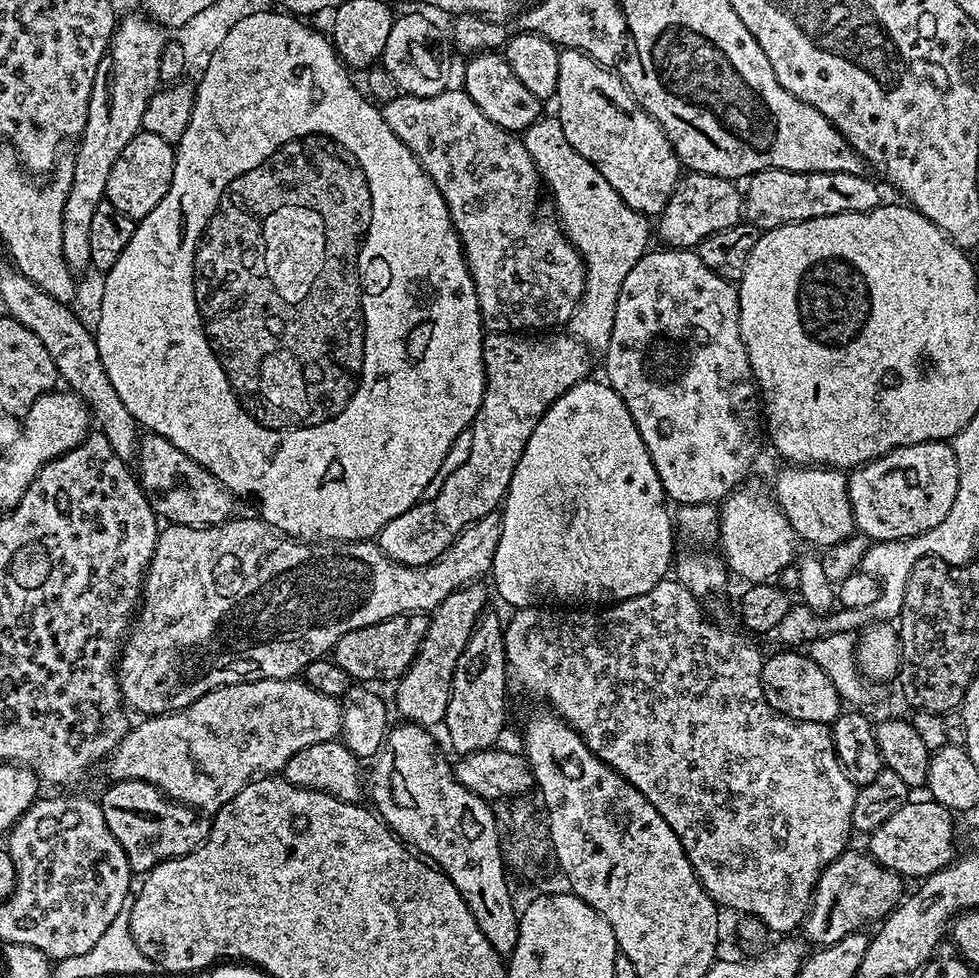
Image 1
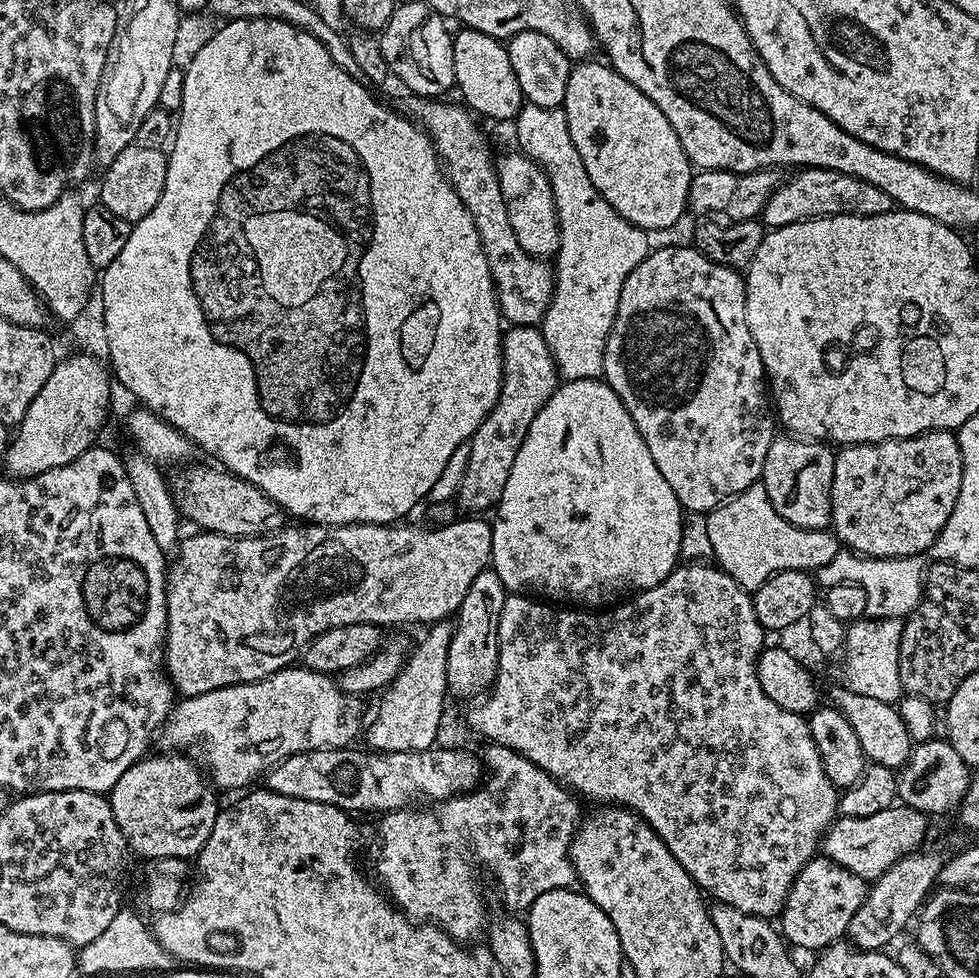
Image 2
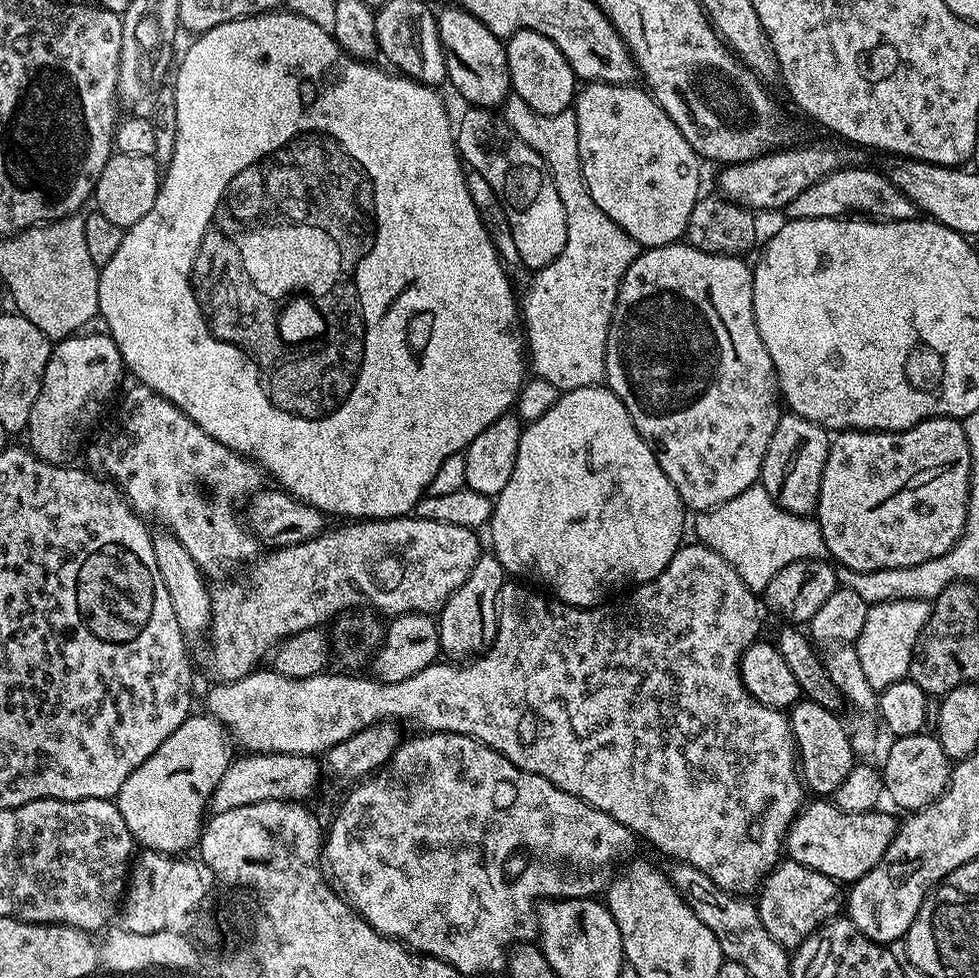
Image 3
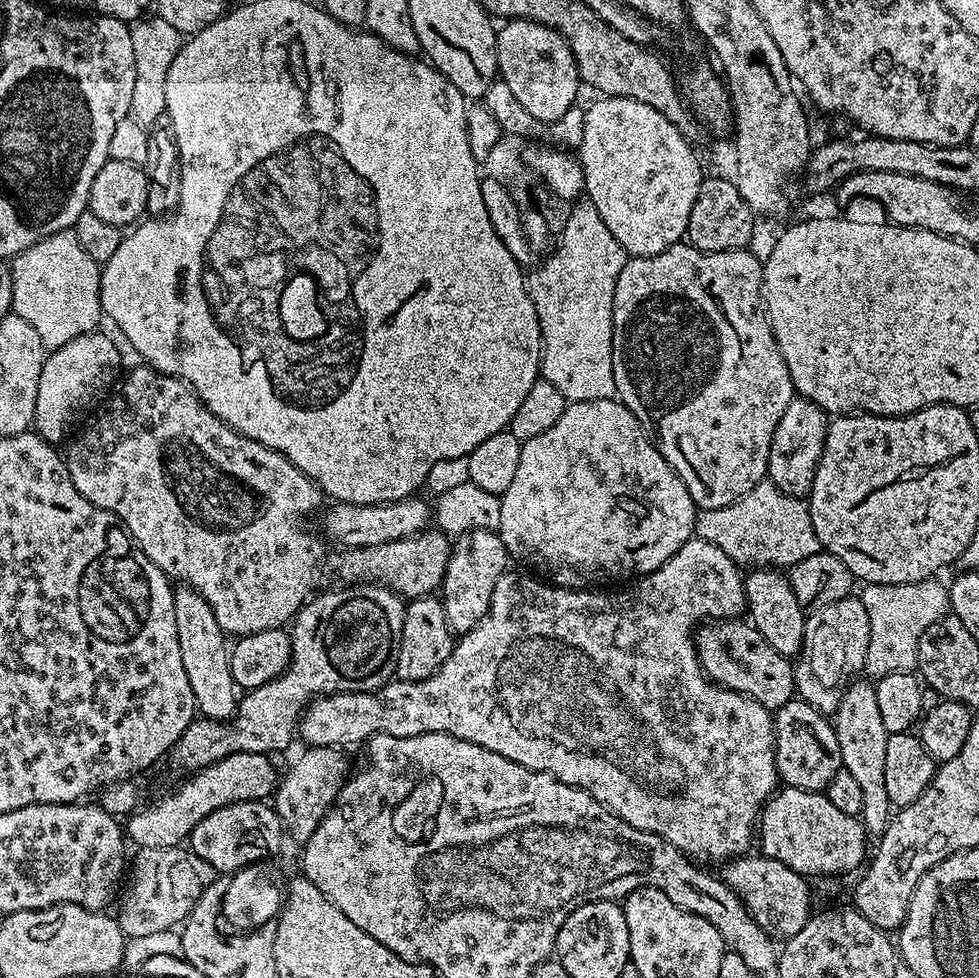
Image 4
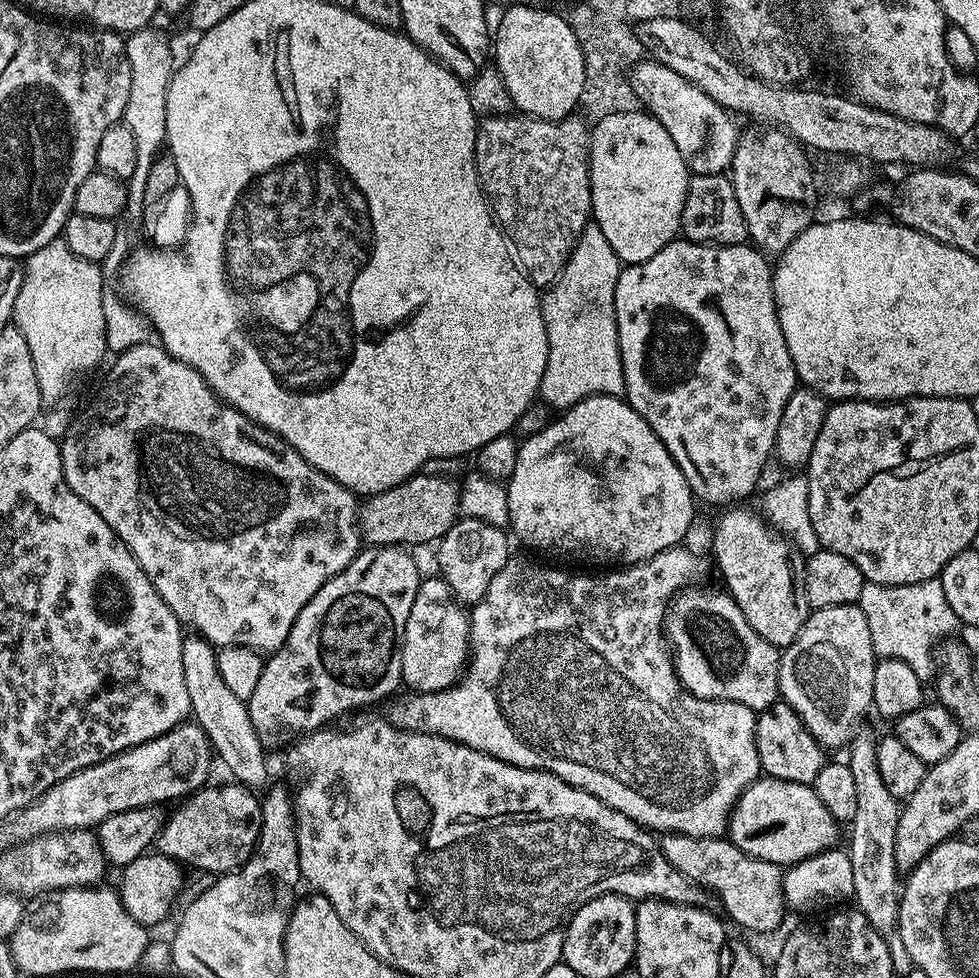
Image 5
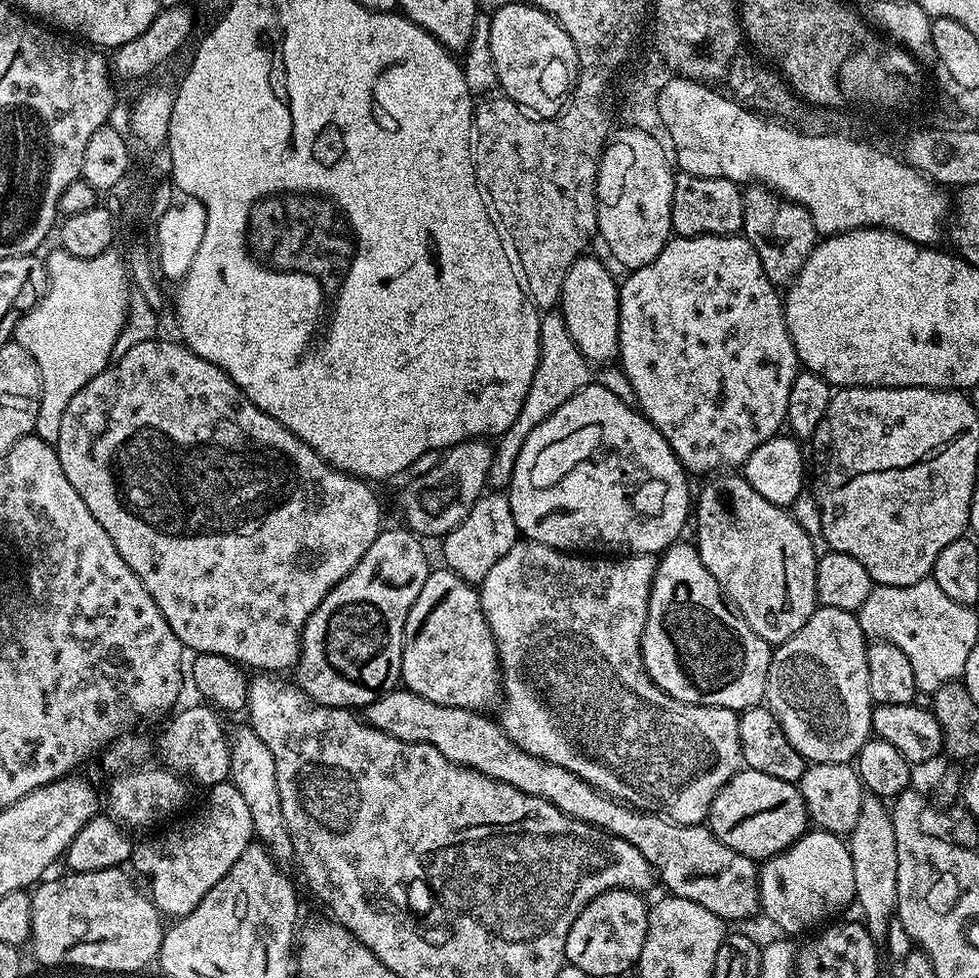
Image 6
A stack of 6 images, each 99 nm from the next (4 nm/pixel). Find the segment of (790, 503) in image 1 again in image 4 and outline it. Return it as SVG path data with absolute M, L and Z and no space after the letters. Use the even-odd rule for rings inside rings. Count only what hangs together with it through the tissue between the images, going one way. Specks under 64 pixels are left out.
M793 398L790 406L786 406L786 414L782 414L782 419L778 421L778 430L774 430L774 438L770 442L767 475L767 479L771 480L782 494L804 498L811 492L829 423L829 413L823 412L813 400Z

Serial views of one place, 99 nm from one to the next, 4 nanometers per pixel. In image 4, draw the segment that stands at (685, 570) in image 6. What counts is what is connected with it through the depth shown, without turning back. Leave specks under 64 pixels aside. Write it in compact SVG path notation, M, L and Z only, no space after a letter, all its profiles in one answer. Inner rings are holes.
M740 618L704 622L695 629L694 639L696 657L700 659L702 670L712 683L740 692L743 696L754 698L769 710L786 706L786 702L790 702L796 696L796 674L793 661L789 657L778 654L778 650L774 650L774 646L770 646L770 642L766 642L766 638L762 638L762 634L758 634L758 630L752 627L751 623Z

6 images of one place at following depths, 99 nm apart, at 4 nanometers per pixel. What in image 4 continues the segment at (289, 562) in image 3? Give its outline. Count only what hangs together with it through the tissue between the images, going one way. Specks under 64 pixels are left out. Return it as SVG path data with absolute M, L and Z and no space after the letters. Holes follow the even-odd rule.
M425 530L417 536L398 538L382 546L350 548L340 560L340 576L344 579L341 581L382 584L401 598L418 600L433 595L443 585L451 553L449 537L439 530Z

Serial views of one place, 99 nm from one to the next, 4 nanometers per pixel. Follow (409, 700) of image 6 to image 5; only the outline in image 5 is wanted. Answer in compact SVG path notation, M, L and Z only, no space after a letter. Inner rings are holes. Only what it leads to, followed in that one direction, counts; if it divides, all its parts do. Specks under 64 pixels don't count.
M674 832L665 835L659 841L659 845L662 854L666 854L670 866L674 866L674 870L681 872L687 880L693 880L697 886L714 894L715 899L717 896L721 906L724 907L725 914L723 915L729 921L732 919L738 927L749 928L752 932L772 932L783 922L786 905L784 903L784 872L781 865L755 860L750 854L738 850L738 846L734 846L731 840L719 836L694 838Z

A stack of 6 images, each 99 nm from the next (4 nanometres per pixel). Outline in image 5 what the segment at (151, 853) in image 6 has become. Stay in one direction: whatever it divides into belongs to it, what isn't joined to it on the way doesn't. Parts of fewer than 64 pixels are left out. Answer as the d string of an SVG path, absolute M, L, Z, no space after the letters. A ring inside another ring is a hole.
M237 782L212 784L193 792L177 808L180 809L173 816L171 813L160 829L154 845L157 853L179 862L184 860L183 856L188 856L189 862L204 872L235 870L247 862L250 851L248 832L258 833L261 825L261 801L253 789Z

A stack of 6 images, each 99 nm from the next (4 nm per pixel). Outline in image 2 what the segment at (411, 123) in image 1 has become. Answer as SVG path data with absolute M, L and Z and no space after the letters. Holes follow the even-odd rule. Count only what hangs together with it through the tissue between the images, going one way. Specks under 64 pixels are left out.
M415 94L405 97L398 105L399 111L427 132L436 148L445 176L454 186L458 198L462 198L462 206L466 206L470 218L474 220L496 287L496 301L500 304L501 317L512 326L539 325L552 300L552 291L556 289L554 268L547 259L527 253L516 240L506 202L499 188L497 161L492 156L487 138L476 125L477 117L467 107L455 108L452 104L443 104L445 101L440 98L425 98Z

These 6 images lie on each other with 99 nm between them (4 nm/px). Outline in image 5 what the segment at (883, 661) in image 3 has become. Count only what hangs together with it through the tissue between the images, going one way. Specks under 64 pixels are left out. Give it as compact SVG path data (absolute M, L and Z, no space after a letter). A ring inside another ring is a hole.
M940 579L914 582L913 584L870 584L865 582L858 601L862 614L866 614L866 626L870 626L870 642L874 646L877 657L882 660L901 660L918 674L918 678L925 682L933 679L938 667L934 653L938 645L949 639L952 632L958 628L958 621L954 610L946 603L946 593L942 591Z

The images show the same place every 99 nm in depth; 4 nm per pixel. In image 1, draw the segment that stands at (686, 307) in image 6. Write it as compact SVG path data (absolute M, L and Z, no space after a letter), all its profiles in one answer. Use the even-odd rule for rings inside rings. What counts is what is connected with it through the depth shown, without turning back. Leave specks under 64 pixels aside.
M649 250L644 257L626 274L626 282L622 282L622 290L618 294L618 306L614 310L614 330L610 334L610 346L603 353L604 368L608 371L607 383L624 400L630 410L634 422L638 426L638 434L642 434L642 442L646 442L646 450L654 462L654 470L658 470L658 478L664 487L665 497L677 505L716 504L723 501L745 483L748 471L760 452L760 432L762 436L762 401L758 395L756 381L752 378L750 358L746 354L746 346L740 337L740 293L737 285L731 280L718 278L706 262L692 250Z

